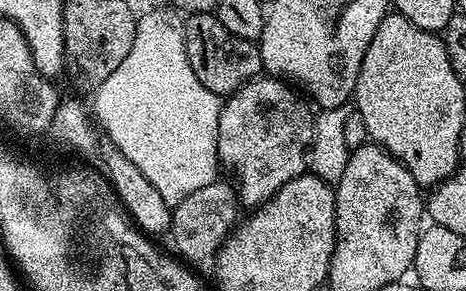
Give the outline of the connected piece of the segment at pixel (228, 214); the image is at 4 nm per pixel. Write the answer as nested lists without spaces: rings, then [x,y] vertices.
[[[216,180],[209,187],[201,191],[193,191],[183,200],[176,201],[172,207],[169,229],[178,252],[176,255],[193,266],[203,262],[210,263],[234,229],[238,221],[237,210],[239,211],[238,191],[222,180]]]

